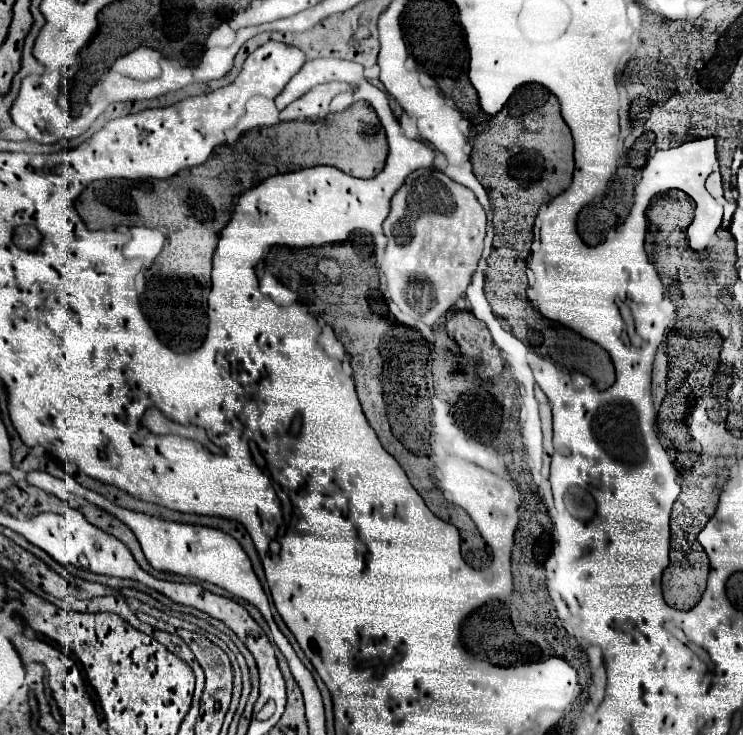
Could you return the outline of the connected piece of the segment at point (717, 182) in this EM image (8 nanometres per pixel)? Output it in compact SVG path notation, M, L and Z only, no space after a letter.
M713 172L709 178L707 178L707 190L713 198L717 198L719 202L725 202L723 200L723 188L721 188L721 174L719 172Z

